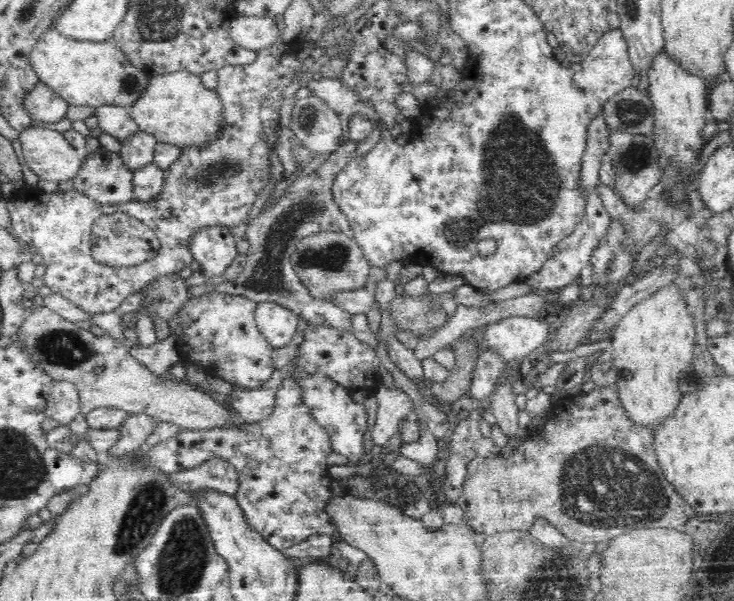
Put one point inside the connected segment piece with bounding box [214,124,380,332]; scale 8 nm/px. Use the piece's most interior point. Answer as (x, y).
(307, 207)

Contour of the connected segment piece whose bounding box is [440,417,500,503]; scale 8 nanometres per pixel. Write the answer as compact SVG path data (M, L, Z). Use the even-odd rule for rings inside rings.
M470 417L458 425L451 437L451 447L446 458L446 468L440 487L450 501L457 503L462 494L468 463L476 457L498 457L499 450L491 438L482 436L478 422Z

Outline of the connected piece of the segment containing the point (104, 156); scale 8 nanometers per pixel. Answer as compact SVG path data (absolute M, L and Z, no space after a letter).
M99 147L94 154L88 154L83 158L82 167L72 178L73 187L103 206L114 206L134 200L132 173L120 151L112 152Z

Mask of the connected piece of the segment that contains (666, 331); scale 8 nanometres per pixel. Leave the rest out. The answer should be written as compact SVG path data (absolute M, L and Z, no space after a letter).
M670 283L662 285L656 292L638 301L617 322L613 337L611 338L610 351L614 357L614 366L618 370L617 386L621 393L623 406L629 412L630 417L643 426L654 426L659 424L678 406L682 400L679 390L679 378L683 370L693 360L693 350L696 342L696 324L694 317L688 310L688 302L678 286Z

